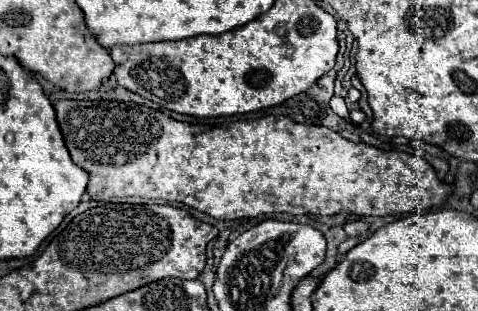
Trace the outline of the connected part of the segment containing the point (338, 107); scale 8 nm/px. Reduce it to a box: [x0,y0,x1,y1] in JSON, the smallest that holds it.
[330,95,348,121]

